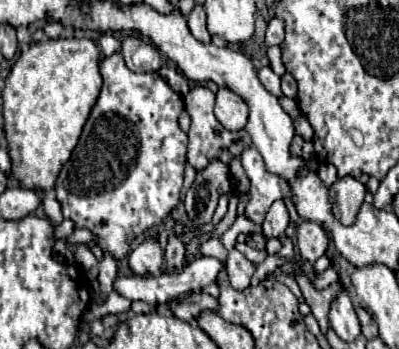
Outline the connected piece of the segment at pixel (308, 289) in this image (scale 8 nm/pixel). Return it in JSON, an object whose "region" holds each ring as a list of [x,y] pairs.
{"region":[[[298,275],[296,279],[298,279],[298,285],[300,285],[302,293],[304,293],[306,303],[308,303],[310,309],[312,309],[312,315],[318,319],[318,323],[320,323],[320,327],[322,327],[322,331],[324,331],[324,329],[328,327],[330,303],[332,303],[334,299],[338,299],[340,291],[344,289],[344,283],[342,283],[342,281],[336,281],[336,283],[332,283],[330,287],[326,287],[326,289],[320,291],[320,289],[314,287],[314,283],[312,283],[308,277]]]}

